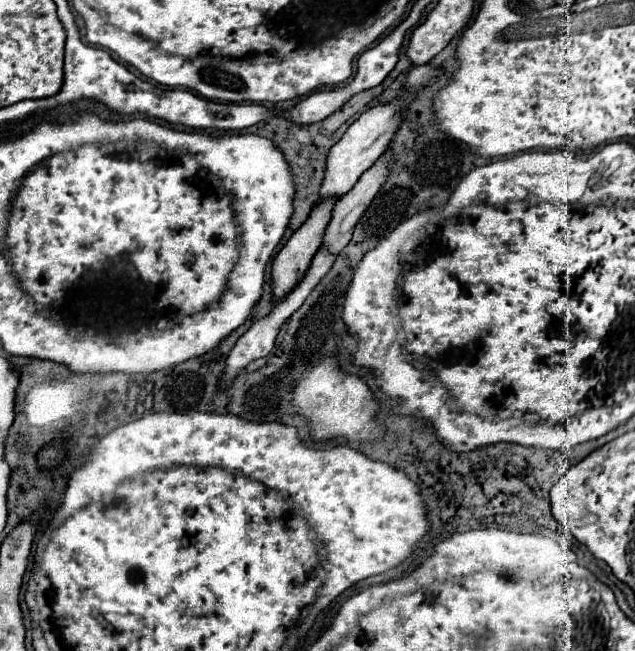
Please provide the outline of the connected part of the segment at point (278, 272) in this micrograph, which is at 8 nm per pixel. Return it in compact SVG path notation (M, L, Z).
M329 197L329 199L323 199L319 205L315 205L311 215L307 217L307 221L291 235L291 239L283 245L283 249L275 257L275 261L273 261L273 297L275 297L275 301L281 299L287 291L291 291L293 285L297 285L301 281L301 277L305 275L305 271L309 269L313 255L319 251L319 247L323 243L323 233L331 221L335 203L337 203L337 197Z

